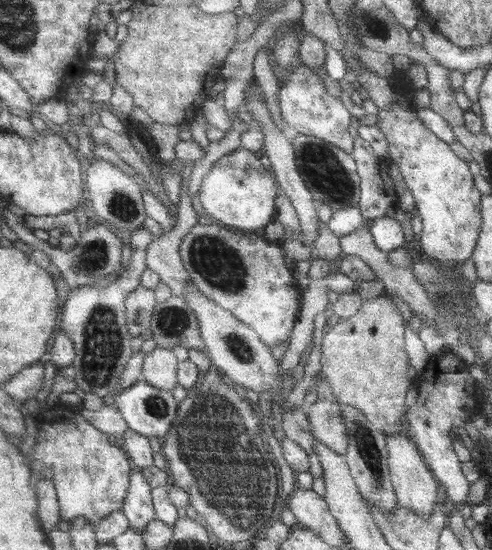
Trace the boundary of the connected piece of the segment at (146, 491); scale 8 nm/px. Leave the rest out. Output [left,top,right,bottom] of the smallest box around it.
[123,471,157,531]

